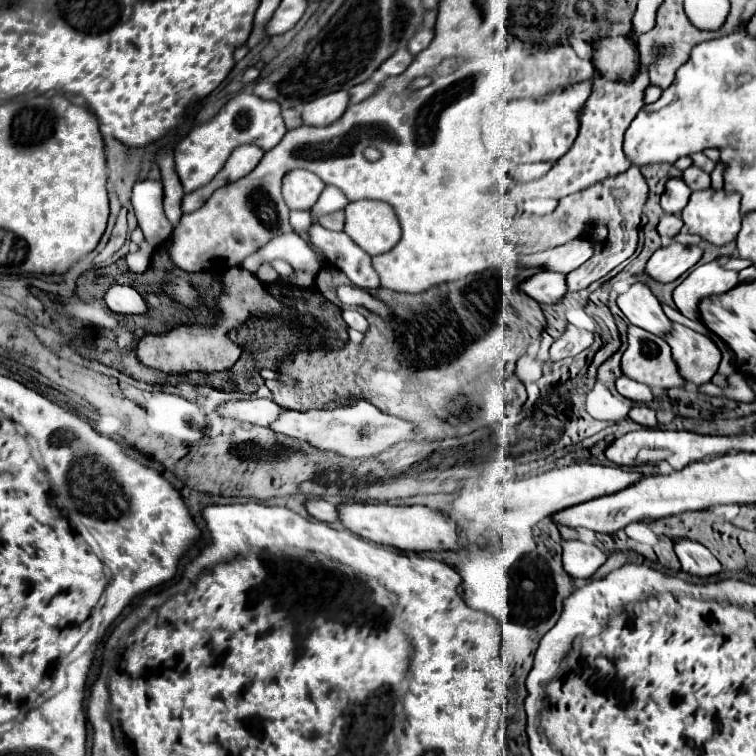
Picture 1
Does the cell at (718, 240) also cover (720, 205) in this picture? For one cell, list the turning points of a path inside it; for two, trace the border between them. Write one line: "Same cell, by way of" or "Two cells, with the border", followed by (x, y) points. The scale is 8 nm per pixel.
Same cell, by way of (714, 223)

